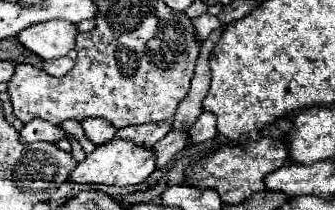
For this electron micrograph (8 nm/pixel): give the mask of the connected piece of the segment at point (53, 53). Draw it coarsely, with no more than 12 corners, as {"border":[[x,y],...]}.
{"border":[[63,19],[23,29],[17,39],[41,59],[75,47],[77,29]]}

